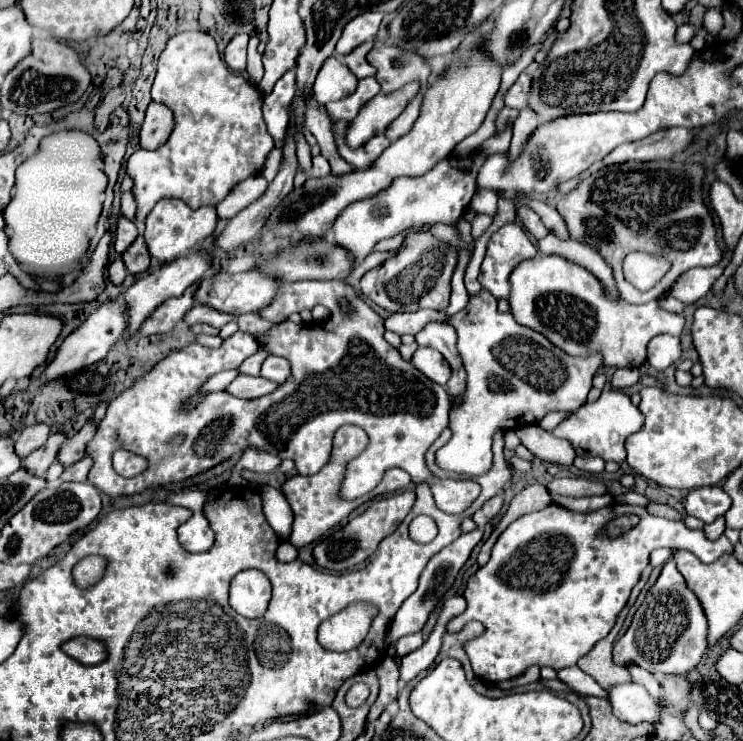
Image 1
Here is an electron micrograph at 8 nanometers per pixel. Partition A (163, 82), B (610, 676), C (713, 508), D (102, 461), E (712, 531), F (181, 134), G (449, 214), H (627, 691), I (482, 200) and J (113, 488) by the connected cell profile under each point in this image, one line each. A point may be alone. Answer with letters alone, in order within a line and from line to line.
A F
B
C
D J
E
G
H
I

